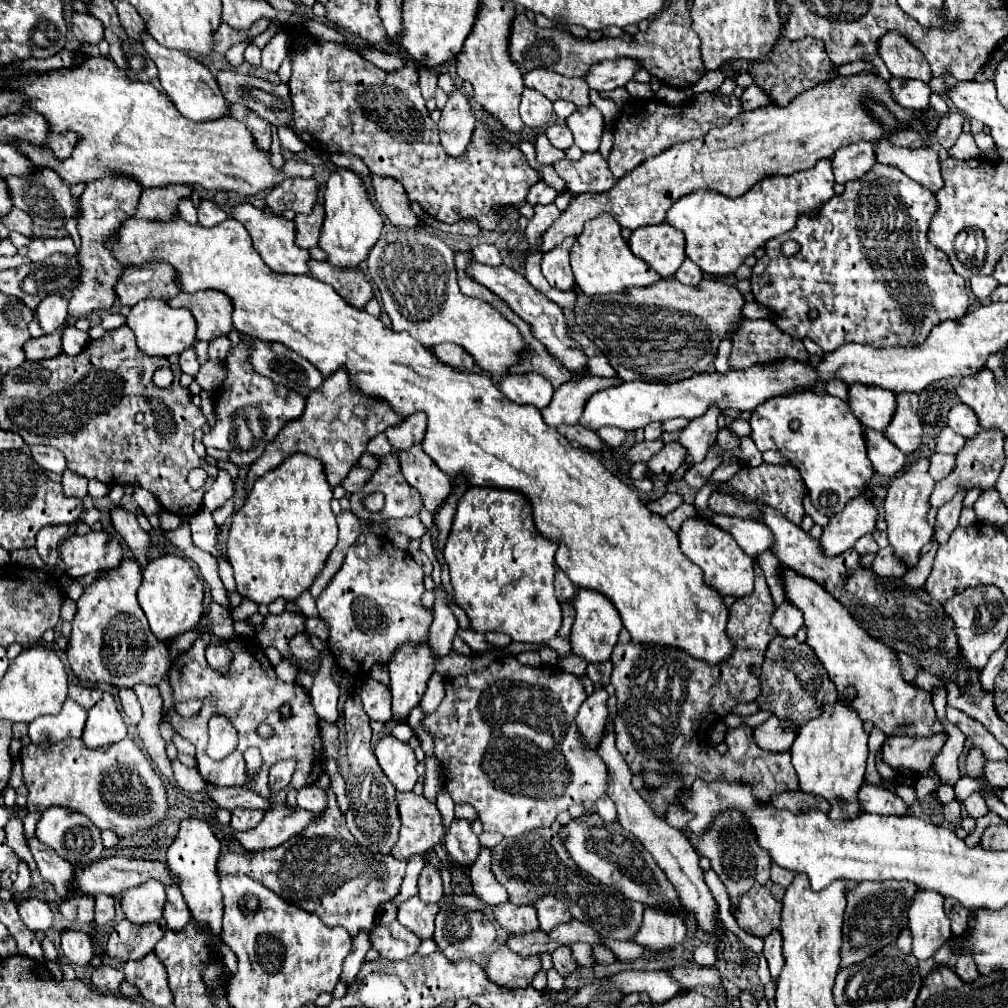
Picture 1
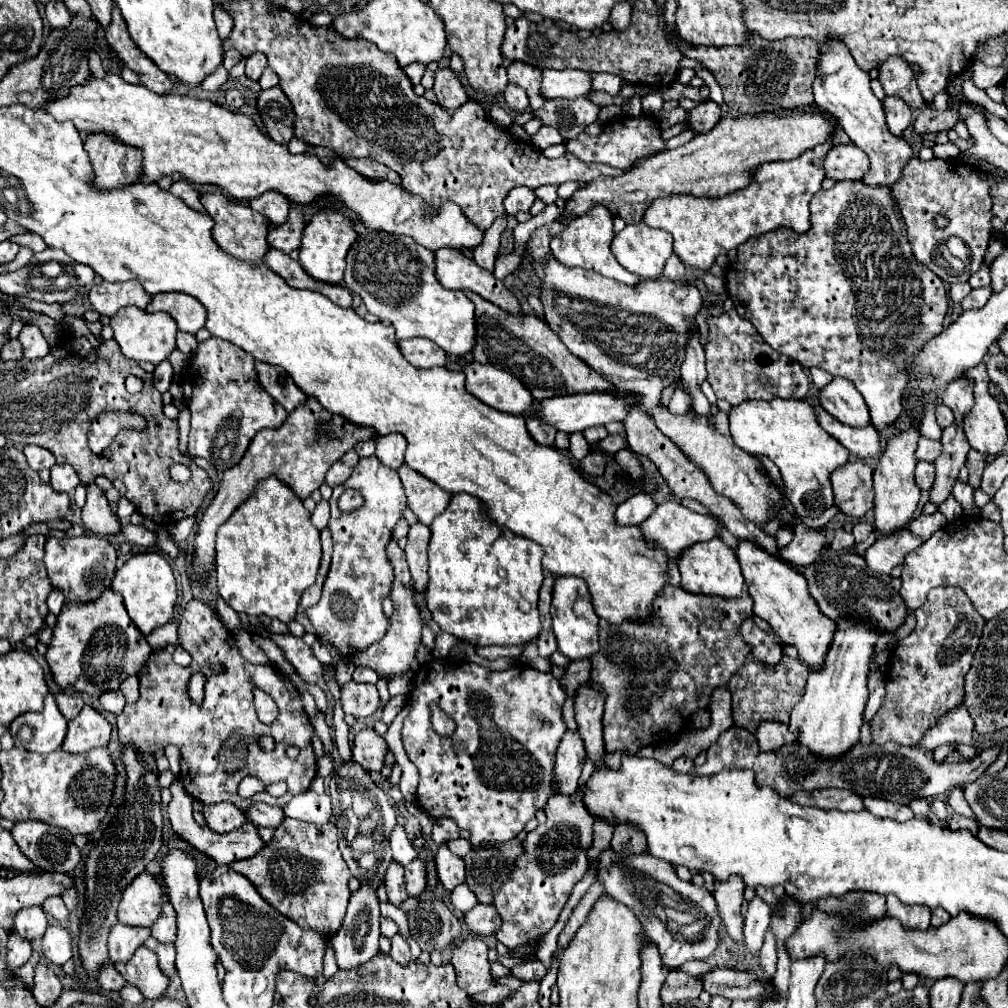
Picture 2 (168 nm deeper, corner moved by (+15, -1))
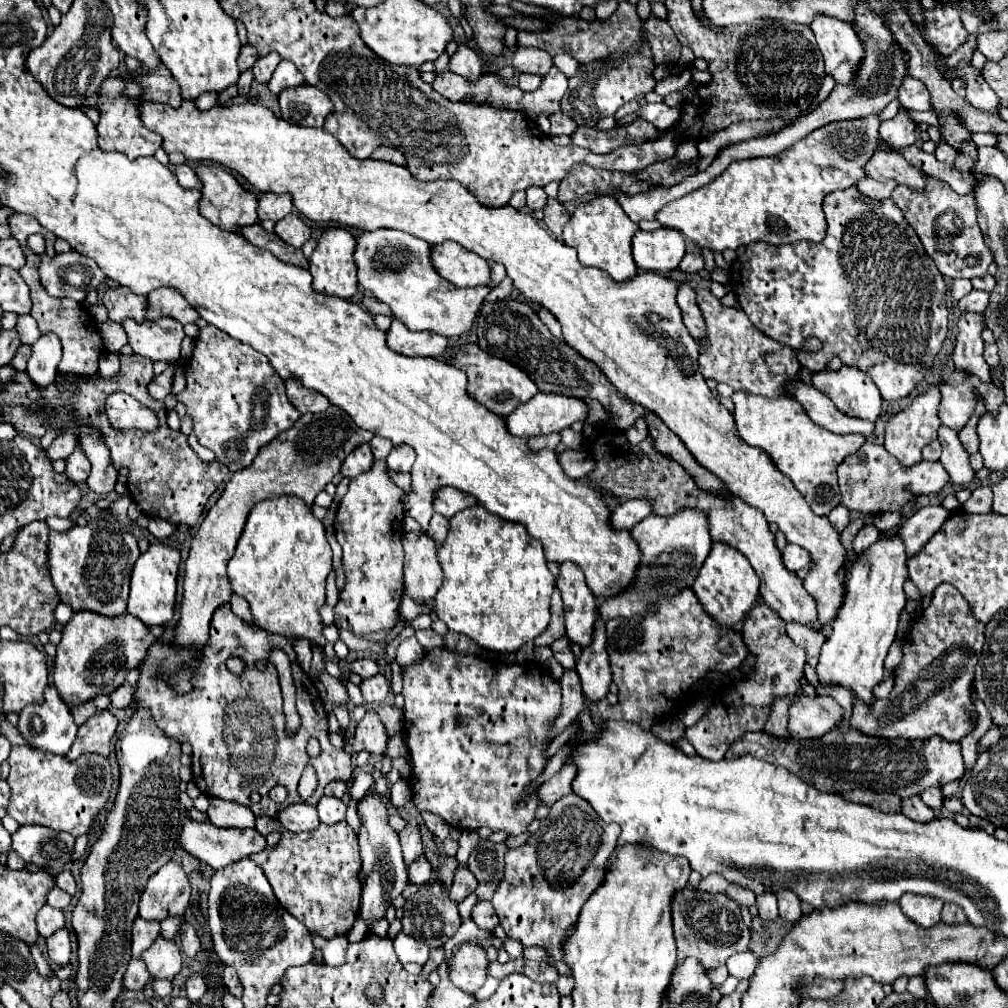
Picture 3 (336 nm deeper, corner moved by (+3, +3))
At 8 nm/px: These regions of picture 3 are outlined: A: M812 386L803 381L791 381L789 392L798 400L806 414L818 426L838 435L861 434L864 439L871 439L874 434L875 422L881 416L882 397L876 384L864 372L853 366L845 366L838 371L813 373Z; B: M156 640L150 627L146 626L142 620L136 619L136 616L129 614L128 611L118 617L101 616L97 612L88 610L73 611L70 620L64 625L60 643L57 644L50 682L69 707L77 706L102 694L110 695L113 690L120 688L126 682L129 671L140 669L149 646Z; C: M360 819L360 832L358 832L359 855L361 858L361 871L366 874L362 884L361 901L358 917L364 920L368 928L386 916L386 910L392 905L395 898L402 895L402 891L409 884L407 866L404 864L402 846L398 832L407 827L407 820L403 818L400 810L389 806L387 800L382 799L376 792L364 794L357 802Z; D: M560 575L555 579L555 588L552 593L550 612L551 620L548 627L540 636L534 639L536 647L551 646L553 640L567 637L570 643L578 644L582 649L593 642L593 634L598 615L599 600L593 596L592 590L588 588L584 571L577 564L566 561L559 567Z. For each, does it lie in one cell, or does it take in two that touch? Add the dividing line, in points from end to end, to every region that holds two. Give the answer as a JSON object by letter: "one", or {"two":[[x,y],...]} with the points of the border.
{"A":{"two":[[812,385],[819,389],[844,414],[867,419],[873,423]]},"B":"one","C":{"two":[[389,806],[388,823],[397,832]]},"D":{"two":[[555,587],[559,590],[562,601],[565,636]]}}

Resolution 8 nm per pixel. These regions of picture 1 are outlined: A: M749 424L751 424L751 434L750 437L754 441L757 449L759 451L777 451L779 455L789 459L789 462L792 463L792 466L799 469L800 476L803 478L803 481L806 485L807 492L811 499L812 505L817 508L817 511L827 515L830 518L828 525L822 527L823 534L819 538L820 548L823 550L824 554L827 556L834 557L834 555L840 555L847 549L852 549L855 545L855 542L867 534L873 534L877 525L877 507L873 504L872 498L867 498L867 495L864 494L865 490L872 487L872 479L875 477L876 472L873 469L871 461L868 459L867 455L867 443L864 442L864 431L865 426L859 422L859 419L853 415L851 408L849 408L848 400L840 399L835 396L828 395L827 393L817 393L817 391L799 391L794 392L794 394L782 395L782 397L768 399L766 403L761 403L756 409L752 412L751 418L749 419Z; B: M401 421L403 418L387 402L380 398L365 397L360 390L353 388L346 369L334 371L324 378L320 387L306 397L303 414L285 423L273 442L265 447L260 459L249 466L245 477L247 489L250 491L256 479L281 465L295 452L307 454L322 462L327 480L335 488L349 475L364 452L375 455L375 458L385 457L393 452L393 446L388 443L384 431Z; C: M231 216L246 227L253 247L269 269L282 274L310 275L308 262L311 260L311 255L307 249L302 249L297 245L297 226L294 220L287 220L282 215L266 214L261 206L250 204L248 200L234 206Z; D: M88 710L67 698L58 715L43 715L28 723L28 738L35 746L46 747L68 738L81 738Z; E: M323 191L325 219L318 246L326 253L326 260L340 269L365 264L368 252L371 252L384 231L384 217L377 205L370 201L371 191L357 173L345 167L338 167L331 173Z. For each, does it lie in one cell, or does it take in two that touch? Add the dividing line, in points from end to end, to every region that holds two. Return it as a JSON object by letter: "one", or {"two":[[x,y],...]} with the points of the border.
{"A":{"two":[[863,494],[858,494],[852,498],[830,518]]},"B":{"two":[[384,432],[378,432],[366,444],[366,451]]},"C":"one","D":"one","E":"one"}

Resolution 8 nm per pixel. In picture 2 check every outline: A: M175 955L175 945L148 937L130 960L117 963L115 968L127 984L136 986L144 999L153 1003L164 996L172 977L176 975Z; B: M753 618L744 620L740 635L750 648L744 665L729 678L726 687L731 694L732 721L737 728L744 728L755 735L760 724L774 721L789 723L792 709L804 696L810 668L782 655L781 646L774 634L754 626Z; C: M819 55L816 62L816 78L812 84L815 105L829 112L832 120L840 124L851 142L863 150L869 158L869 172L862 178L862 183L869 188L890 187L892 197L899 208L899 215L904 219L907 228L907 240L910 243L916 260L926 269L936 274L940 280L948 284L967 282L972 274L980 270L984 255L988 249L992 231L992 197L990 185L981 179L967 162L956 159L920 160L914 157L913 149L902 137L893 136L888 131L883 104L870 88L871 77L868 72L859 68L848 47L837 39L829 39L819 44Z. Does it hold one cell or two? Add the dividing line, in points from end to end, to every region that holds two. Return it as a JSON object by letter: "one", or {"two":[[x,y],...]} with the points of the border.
{"A":{"two":[[143,946],[148,947],[157,956],[159,967],[171,978]]},"B":{"two":[[750,652],[759,663],[768,667],[774,667],[783,656]]},"C":{"two":[[913,156],[902,168],[899,177],[890,187]]}}

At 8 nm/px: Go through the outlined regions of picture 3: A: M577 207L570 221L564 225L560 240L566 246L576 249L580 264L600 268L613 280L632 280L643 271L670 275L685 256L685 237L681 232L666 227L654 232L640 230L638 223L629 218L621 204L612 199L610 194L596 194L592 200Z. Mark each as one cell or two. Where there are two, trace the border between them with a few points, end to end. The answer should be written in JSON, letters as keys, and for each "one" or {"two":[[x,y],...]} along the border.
{"A":{"two":[[638,228],[630,240],[630,253],[635,266],[640,271]]}}

